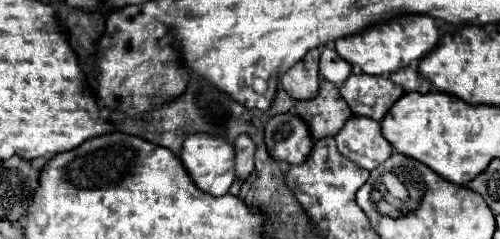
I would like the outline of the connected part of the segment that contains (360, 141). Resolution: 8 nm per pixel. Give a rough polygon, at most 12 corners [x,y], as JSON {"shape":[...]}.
{"shape":[[350,118],[334,140],[364,170],[394,152],[380,124]]}

